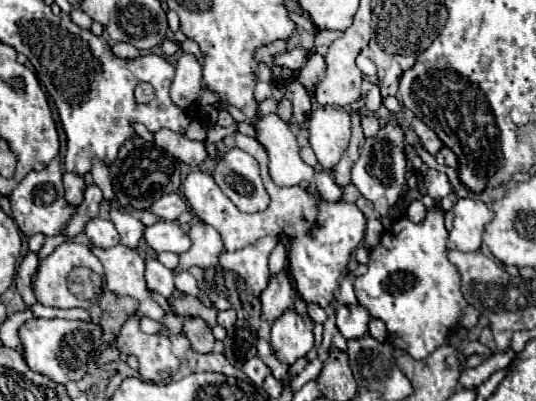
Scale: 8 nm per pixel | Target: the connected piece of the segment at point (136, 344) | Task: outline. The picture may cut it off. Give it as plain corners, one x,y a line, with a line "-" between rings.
128,316
112,346
122,354
134,354
140,360
142,378
156,384
168,382
180,368
180,358
170,350
170,340
164,336
144,334
136,316

